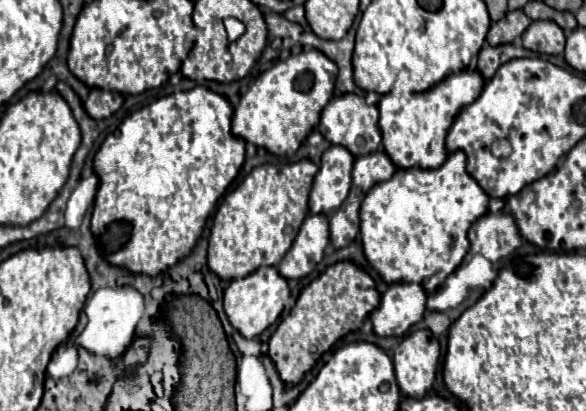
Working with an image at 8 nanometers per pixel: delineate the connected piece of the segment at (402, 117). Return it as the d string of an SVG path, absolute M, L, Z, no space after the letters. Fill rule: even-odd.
M464 70L460 74L444 78L434 88L420 94L384 94L378 102L378 128L382 134L384 152L388 158L392 158L396 168L440 168L448 156L444 146L448 128L452 126L458 112L480 96L482 86L484 78L478 72Z

